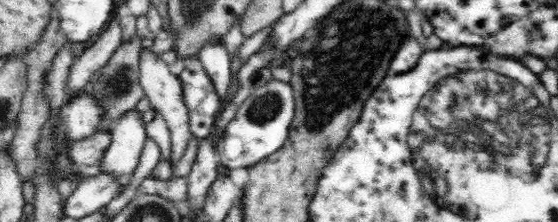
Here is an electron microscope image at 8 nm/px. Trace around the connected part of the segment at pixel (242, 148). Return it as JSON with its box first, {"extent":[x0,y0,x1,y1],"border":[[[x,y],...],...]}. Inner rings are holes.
{"extent":[217,79,295,171],"border":[[[272,79],[262,86],[254,86],[252,92],[237,107],[235,118],[228,123],[224,136],[219,140],[217,150],[221,154],[221,165],[229,171],[242,167],[249,169],[269,155],[277,153],[289,137],[289,128],[294,115],[295,96],[289,82]]]}

